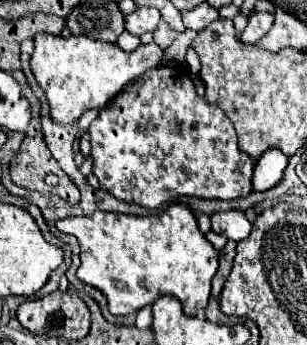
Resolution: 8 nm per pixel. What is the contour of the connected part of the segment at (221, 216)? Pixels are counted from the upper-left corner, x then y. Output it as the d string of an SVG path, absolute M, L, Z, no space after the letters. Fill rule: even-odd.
M222 211L222 213L214 213L210 215L212 221L212 231L218 235L224 235L226 239L232 241L242 241L250 235L252 231L252 223L246 219L244 211Z

